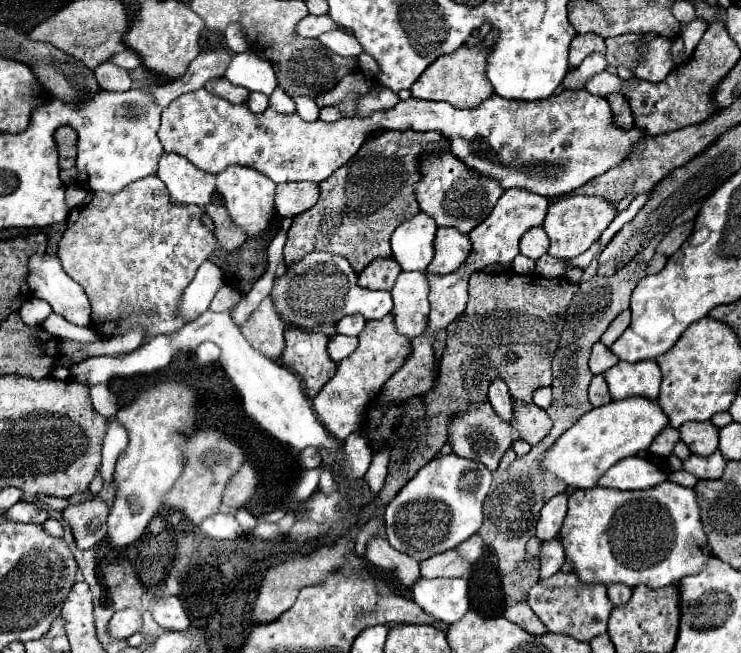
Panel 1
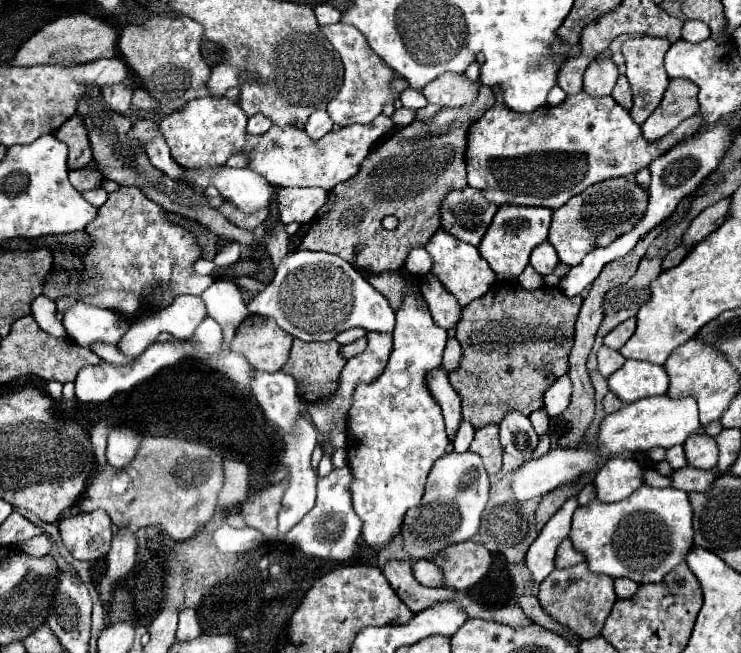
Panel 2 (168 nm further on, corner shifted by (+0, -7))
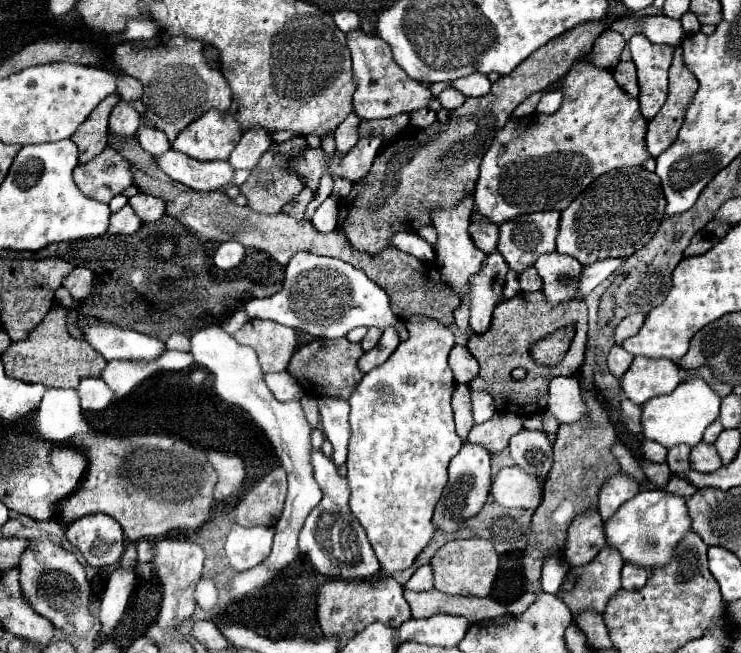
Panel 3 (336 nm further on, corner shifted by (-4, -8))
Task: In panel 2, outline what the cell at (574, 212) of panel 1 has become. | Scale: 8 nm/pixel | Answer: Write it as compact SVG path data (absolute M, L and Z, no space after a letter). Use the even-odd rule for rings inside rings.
M611 177L607 181L587 187L583 193L571 197L561 209L553 211L553 221L549 229L549 243L557 249L561 263L573 267L597 247L607 247L617 237L629 233L647 209L649 193L637 185L635 177Z

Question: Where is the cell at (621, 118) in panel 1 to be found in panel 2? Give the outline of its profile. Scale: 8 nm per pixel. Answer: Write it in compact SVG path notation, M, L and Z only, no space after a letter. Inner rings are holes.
M619 75L617 85L615 85L611 97L613 97L619 105L623 105L623 107L631 107L631 87L629 87L629 81L627 81L625 75Z

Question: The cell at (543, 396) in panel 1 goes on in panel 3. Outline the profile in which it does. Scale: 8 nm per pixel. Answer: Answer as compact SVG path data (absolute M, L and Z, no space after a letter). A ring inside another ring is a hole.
M557 376L549 382L549 404L547 410L563 424L577 422L585 416L587 408L581 398L577 376Z

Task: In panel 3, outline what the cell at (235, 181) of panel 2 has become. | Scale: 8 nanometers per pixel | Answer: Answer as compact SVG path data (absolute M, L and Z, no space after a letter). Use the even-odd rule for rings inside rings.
M173 150L159 156L157 164L173 180L201 192L223 190L233 184L233 176L235 176L235 170L231 168L229 162L221 162L221 160L201 162Z

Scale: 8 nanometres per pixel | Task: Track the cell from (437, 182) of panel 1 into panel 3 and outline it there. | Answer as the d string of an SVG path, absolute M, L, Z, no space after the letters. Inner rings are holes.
M473 210L471 214L471 224L469 224L469 234L471 240L475 242L475 246L483 252L495 252L497 250L497 234L499 234L499 226L497 224L489 224L489 220L481 220L481 216L477 216L477 212Z

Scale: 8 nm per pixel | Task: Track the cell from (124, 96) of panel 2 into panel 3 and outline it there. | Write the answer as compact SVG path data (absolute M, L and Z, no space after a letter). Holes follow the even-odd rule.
M117 102L109 116L109 130L119 136L135 136L141 124L141 116L129 102Z

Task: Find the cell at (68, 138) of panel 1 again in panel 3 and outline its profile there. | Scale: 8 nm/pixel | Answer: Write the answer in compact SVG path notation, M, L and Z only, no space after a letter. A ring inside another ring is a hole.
M111 94L89 114L89 118L75 130L71 140L79 148L79 162L85 164L103 152L107 146L107 120L113 106L119 102L117 94Z

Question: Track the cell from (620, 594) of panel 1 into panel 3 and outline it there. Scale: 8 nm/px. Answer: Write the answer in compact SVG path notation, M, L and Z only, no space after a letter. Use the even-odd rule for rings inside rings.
M625 564L623 574L621 574L623 588L625 590L641 590L647 582L647 576L649 576L649 572L645 568L635 566L635 564Z

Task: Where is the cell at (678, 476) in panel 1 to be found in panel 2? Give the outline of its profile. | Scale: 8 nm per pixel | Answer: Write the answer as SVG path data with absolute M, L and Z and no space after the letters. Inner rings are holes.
M645 469L645 471L643 471L643 481L645 481L649 487L669 487L669 477L659 475L655 469Z

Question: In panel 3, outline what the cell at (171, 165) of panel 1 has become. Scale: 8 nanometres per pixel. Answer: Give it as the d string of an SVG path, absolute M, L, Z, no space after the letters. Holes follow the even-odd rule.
M141 126L137 130L137 140L139 140L141 148L147 150L149 154L153 154L153 156L161 156L171 148L167 136L161 130L149 128L149 126Z

